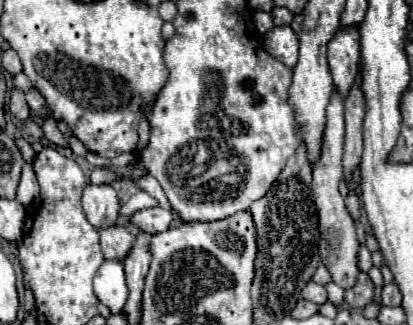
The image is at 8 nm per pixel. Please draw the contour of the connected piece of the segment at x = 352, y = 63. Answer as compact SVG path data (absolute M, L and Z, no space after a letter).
M357 27L339 29L329 43L327 51L329 69L335 81L335 91L339 93L341 101L347 99L351 85L355 83L359 71L359 33Z

